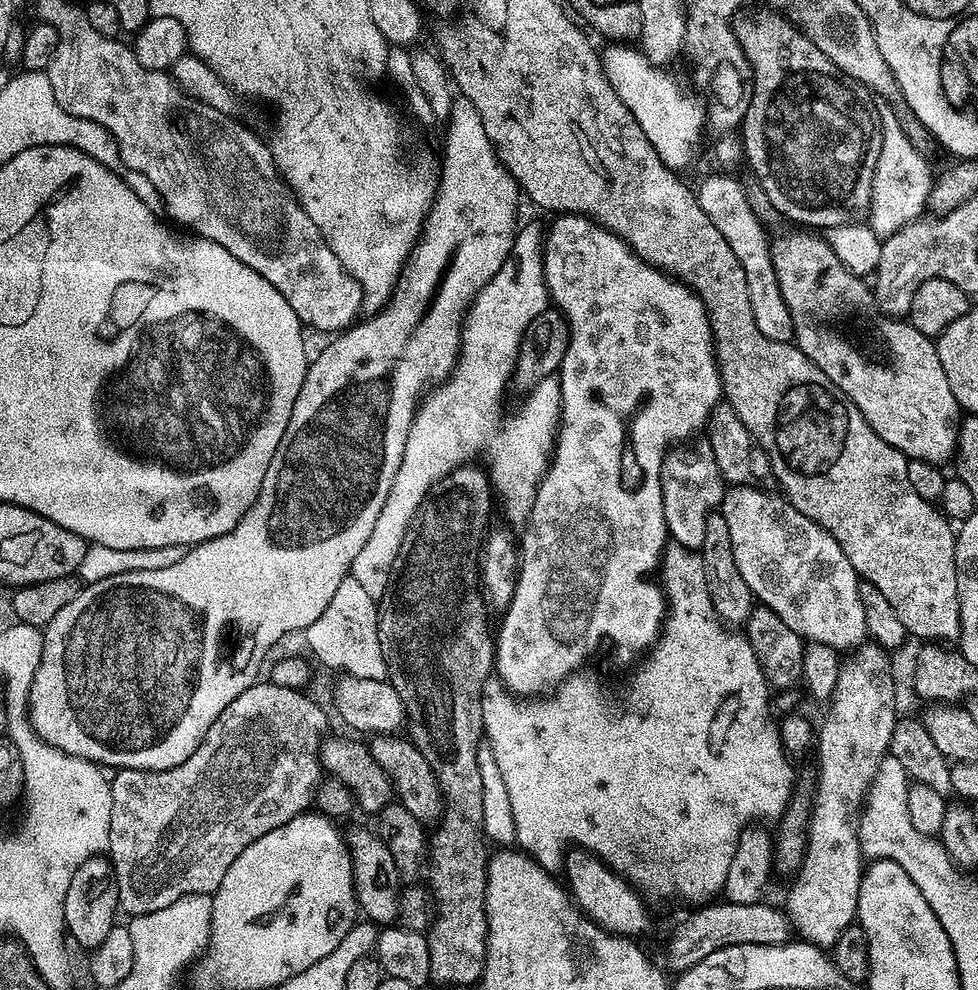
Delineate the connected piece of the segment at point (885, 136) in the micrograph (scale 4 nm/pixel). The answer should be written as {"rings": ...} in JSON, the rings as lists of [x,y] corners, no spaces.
{"rings":[[[877,99],[876,109],[882,126],[882,150],[878,150],[878,162],[874,166],[872,201],[868,207],[866,223],[881,238],[893,236],[902,226],[921,219],[928,208],[928,195],[932,189],[934,171],[924,161],[924,152],[914,146],[900,124],[892,103]]]}

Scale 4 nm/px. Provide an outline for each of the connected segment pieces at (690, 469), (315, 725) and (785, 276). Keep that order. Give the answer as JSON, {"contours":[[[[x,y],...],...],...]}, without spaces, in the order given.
{"contours":[[[[707,442],[680,446],[664,457],[662,466],[663,517],[671,541],[688,551],[699,551],[706,535],[706,520],[724,500],[726,481],[714,462],[714,450]]],[[[257,682],[249,686],[206,730],[200,745],[178,766],[161,772],[147,772],[137,768],[122,768],[117,771],[116,777],[110,781],[112,786],[112,805],[110,806],[110,842],[108,843],[107,855],[110,857],[111,873],[114,877],[114,889],[119,900],[119,911],[128,912],[129,917],[150,914],[154,910],[162,910],[162,906],[170,906],[170,902],[178,902],[178,898],[190,894],[209,895],[222,886],[222,878],[226,878],[226,870],[234,863],[234,858],[250,846],[250,842],[258,842],[262,834],[270,834],[278,826],[290,822],[296,816],[309,811],[313,807],[316,798],[316,789],[320,787],[322,779],[322,765],[320,762],[320,745],[325,739],[324,731],[328,728],[328,716],[311,700],[304,696],[303,691],[278,686],[271,682]]],[[[792,226],[789,232],[784,232],[781,236],[773,235],[768,250],[777,278],[778,290],[786,302],[786,310],[790,310],[790,322],[796,347],[800,348],[802,354],[806,354],[806,358],[810,358],[810,362],[814,362],[814,366],[818,366],[818,370],[822,370],[826,374],[826,378],[830,378],[830,382],[843,392],[845,398],[860,411],[862,418],[866,418],[866,422],[874,430],[874,434],[878,434],[878,438],[882,438],[882,442],[890,442],[890,446],[894,446],[909,460],[925,460],[937,466],[943,465],[943,460],[947,456],[949,459],[956,450],[958,405],[950,390],[950,382],[946,382],[946,374],[942,371],[942,362],[938,362],[938,350],[933,337],[914,330],[914,326],[908,323],[907,319],[889,316],[887,312],[883,312],[876,300],[875,291],[868,289],[863,284],[861,277],[855,276],[847,266],[840,263],[838,254],[834,254],[834,250],[823,235],[812,230],[805,230],[800,226]]]]}

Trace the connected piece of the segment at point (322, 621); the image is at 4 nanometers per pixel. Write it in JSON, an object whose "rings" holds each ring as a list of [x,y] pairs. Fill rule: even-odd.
{"rings":[[[345,579],[339,584],[338,590],[334,590],[330,606],[326,606],[321,616],[304,629],[302,639],[318,659],[324,660],[326,667],[337,668],[344,676],[388,680],[386,658],[382,658],[382,646],[378,642],[377,607],[377,601],[366,594],[357,580],[352,580],[349,584]]]}

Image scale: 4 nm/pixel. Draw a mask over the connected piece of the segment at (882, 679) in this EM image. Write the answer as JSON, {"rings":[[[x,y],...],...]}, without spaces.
{"rings":[[[866,642],[855,651],[851,657],[852,661],[845,661],[838,674],[838,686],[834,690],[832,699],[827,705],[828,717],[824,720],[824,725],[819,725],[818,739],[814,744],[814,756],[820,759],[820,769],[816,772],[816,788],[814,787],[814,795],[812,798],[812,817],[808,823],[808,849],[804,855],[804,865],[800,871],[796,873],[791,881],[792,889],[788,892],[788,905],[786,911],[788,919],[792,921],[793,927],[798,931],[801,941],[815,944],[817,948],[825,950],[831,949],[834,942],[838,942],[838,934],[842,934],[842,930],[846,930],[846,926],[850,926],[856,919],[858,910],[858,890],[860,889],[860,877],[862,875],[862,853],[860,851],[860,814],[864,806],[865,799],[868,795],[868,787],[872,785],[872,780],[876,777],[876,771],[880,768],[880,764],[884,761],[884,757],[889,755],[892,746],[892,735],[894,734],[894,726],[898,719],[896,713],[896,688],[892,685],[892,680],[887,676],[888,672],[888,656],[889,653],[881,648],[879,644]]]}

